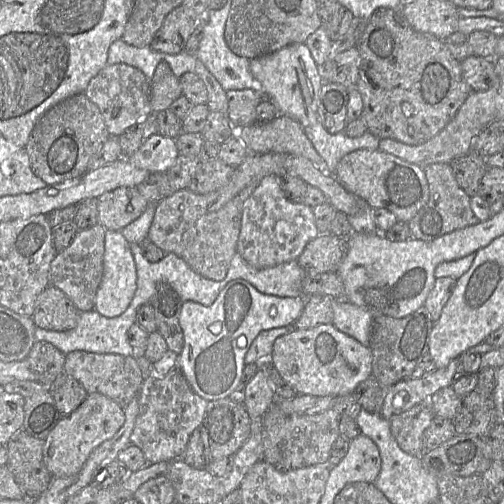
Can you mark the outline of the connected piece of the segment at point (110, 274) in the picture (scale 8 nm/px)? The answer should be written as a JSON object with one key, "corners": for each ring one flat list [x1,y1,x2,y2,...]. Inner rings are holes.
{"corners":[[106,230,103,276,95,299,95,310,108,318,120,316,130,305,137,289,137,272,130,243,121,231]]}

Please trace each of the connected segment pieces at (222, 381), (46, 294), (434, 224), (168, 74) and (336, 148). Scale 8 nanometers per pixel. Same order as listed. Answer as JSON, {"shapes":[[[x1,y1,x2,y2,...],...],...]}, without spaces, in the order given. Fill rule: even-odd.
{"shapes":[[[235,279,227,283,211,305,183,302,179,324,184,345,178,356,178,368,191,388,207,401,228,397,241,382,244,358,253,340,263,330,293,326,306,298,263,294,246,280]],[[49,285,38,295,31,317,36,327,67,331,76,327,80,313,62,290]],[[434,163,424,168,429,184,429,199,408,222,413,238,431,241,478,222,471,208,471,197,458,184,449,163]],[[159,63,150,80,150,106,153,113,169,109,181,95,180,78,174,75,167,63]],[[321,122,306,127,304,130,317,152,328,165,329,174,333,176,338,163,345,155,359,149,379,149,380,138,369,131,354,138,346,135,344,131,330,133]]]}

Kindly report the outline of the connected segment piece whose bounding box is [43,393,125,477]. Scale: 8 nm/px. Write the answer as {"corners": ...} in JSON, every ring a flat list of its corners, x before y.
{"corners":[[90,393,82,404,59,422,44,439,43,460,53,477,77,474,94,449,112,438,125,421,124,407,100,393]]}

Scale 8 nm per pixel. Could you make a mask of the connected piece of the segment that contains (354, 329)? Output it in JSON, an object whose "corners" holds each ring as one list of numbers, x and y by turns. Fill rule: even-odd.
{"corners":[[333,299,332,324,341,332,370,347,373,315,346,299]]}

